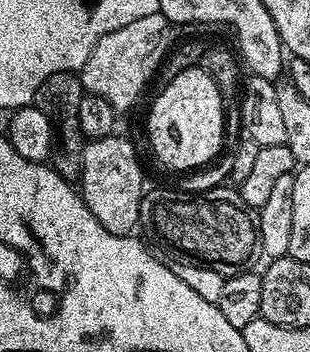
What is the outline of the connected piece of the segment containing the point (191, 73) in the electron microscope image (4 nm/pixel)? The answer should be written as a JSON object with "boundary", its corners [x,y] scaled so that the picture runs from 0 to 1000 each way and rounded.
{"boundary":[[[648,190],[626,196],[600,196],[584,202],[584,213],[571,213],[571,224],[558,224],[558,236],[545,236],[545,247],[510,256],[497,267],[500,290],[487,298],[487,324],[474,332],[474,389],[487,398],[487,423],[500,432],[500,446],[526,469],[542,469],[552,480],[642,480],[652,469],[668,469],[706,435],[706,420],[723,420],[726,392],[719,384],[719,307],[713,304],[713,270],[700,259],[700,236],[687,236],[687,224]]]}

